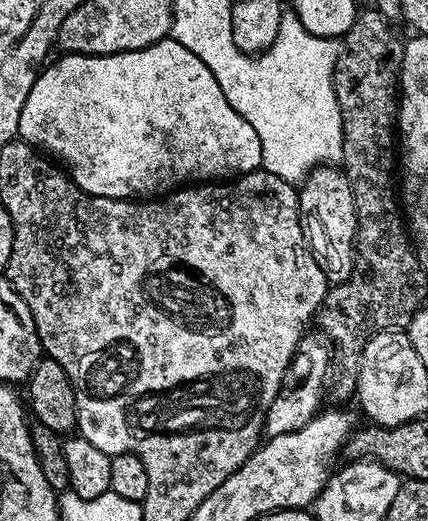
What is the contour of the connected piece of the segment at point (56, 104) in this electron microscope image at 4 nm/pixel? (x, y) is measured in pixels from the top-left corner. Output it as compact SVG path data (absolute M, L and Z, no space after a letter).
M175 40L156 42L152 46L147 46L145 50L126 50L122 54L93 56L90 54L69 53L64 56L64 59L57 66L52 66L48 71L46 70L37 77L32 90L26 96L26 104L20 113L18 134L21 139L29 138L29 140L24 140L29 143L37 142L37 144L32 143L37 147L47 146L48 149L60 155L61 160L65 162L63 165L70 171L71 177L79 190L85 190L88 194L102 196L103 198L126 200L139 195L136 194L138 192L154 190L172 182L188 184L193 180L228 180L233 176L249 174L252 170L261 169L262 148L258 140L258 132L254 132L254 128L250 128L250 124L246 119L226 100L226 96L222 92L218 80L214 80L210 68L206 68L206 64L202 64L202 60L198 60L198 56L194 56L194 52L190 52Z

